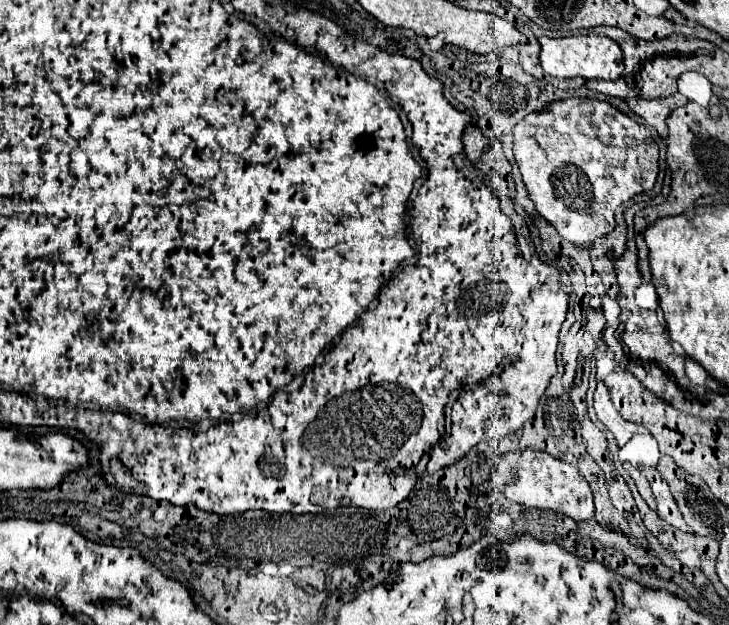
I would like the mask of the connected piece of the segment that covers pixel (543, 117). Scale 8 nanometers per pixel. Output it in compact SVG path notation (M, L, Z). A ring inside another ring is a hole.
M569 97L551 101L545 109L523 117L513 129L513 151L527 185L529 199L537 205L539 215L543 215L563 239L589 247L597 237L613 231L615 207L619 207L623 201L629 201L637 193L653 189L659 173L659 147L653 139L653 133L653 127L627 117L607 101Z

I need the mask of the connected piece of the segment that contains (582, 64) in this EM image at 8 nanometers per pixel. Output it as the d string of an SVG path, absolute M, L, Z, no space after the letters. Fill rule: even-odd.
M577 35L577 37L561 37L561 39L549 39L549 37L539 37L541 43L541 65L543 71L569 79L569 77L583 77L583 79L617 79L625 71L623 65L623 51L621 47L605 37L605 35Z

